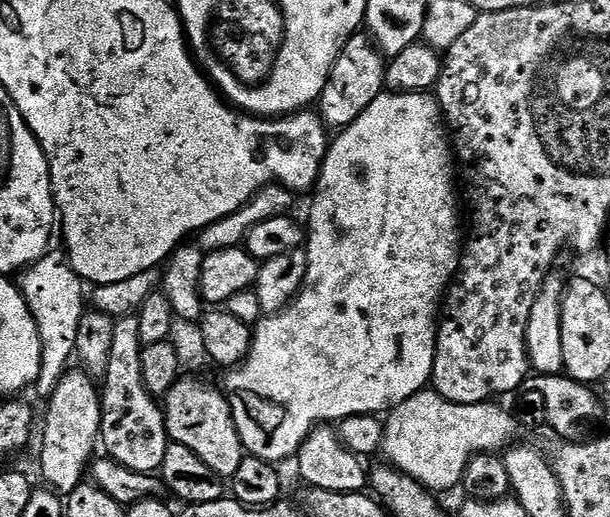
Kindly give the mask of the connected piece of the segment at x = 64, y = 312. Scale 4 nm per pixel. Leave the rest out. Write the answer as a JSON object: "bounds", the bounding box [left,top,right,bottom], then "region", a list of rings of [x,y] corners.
{"bounds":[18,255,86,399],"region":[[[45,255],[40,261],[35,261],[33,265],[28,266],[19,274],[18,288],[20,294],[26,299],[26,303],[32,312],[32,318],[36,320],[38,335],[40,336],[40,345],[42,346],[42,359],[40,360],[40,377],[34,386],[34,392],[41,399],[47,399],[52,396],[54,387],[64,378],[64,374],[69,372],[71,361],[74,361],[76,351],[76,340],[78,339],[78,323],[86,311],[86,288],[85,282],[73,272],[71,266],[65,260],[60,261],[53,255]]]}

